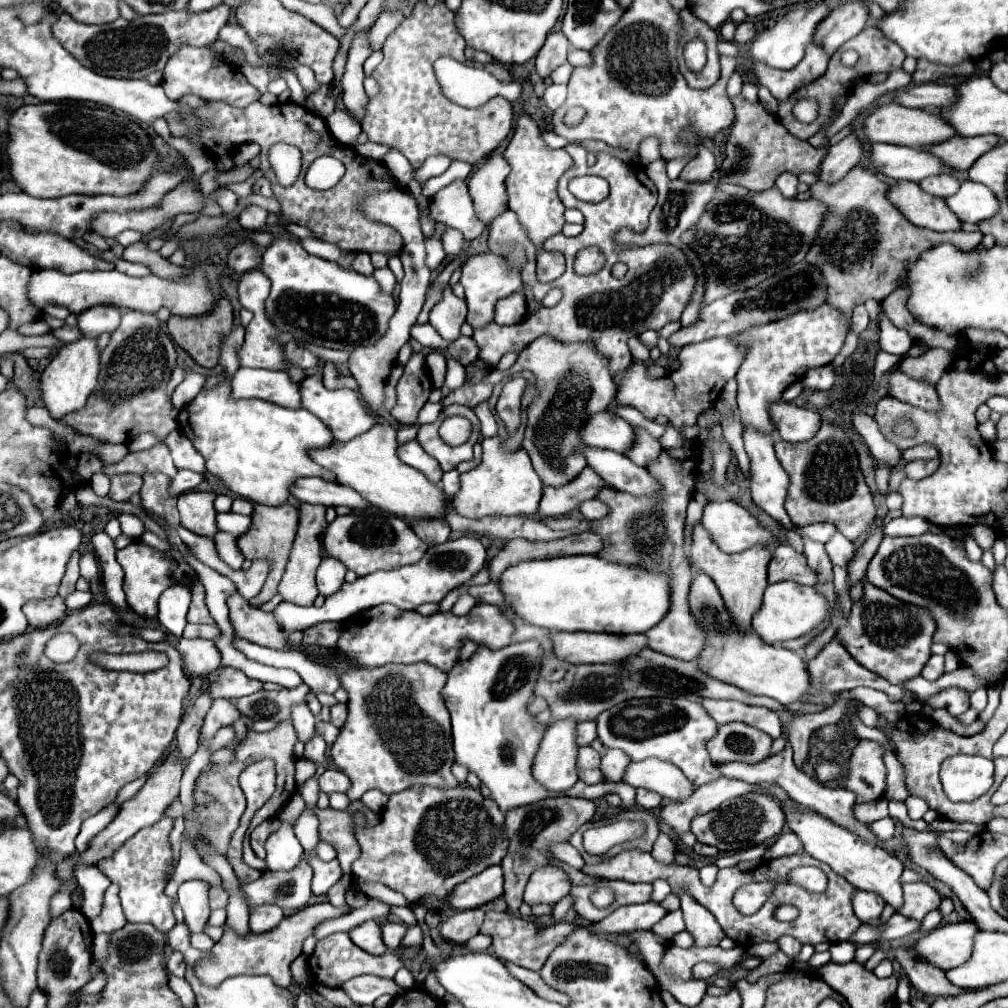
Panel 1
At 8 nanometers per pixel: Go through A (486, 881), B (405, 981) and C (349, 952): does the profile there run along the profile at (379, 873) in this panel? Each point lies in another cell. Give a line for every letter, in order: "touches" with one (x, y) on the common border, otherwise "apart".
A: touches (470, 877)
B: apart
C: apart

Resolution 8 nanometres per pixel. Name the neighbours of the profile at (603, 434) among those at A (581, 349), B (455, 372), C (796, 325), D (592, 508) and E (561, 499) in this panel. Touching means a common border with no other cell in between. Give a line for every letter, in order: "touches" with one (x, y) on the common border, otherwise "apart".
A: touches (584, 423)
B: apart
C: apart
D: apart
E: apart

